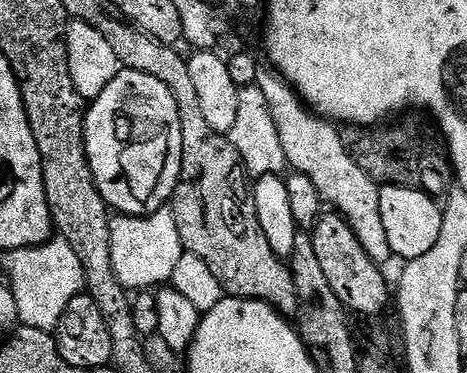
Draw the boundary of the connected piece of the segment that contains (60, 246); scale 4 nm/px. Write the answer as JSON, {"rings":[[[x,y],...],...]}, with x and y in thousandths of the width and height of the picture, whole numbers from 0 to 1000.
{"rings":[[[120,633],[81,662],[41,673],[39,692],[54,729],[69,735],[69,812],[56,820],[58,871],[118,887],[141,815],[150,815],[150,804],[173,788],[184,767],[180,724],[167,686],[158,686],[158,665],[150,665],[137,638]]]}

